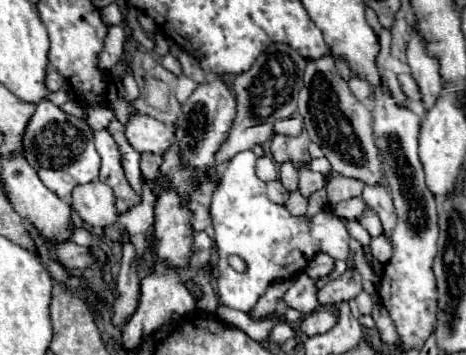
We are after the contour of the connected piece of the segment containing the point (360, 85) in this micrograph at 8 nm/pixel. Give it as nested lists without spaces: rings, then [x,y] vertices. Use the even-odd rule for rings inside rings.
[[[352,76],[348,81],[352,94],[363,104],[367,104],[371,97],[371,87],[366,80]]]

